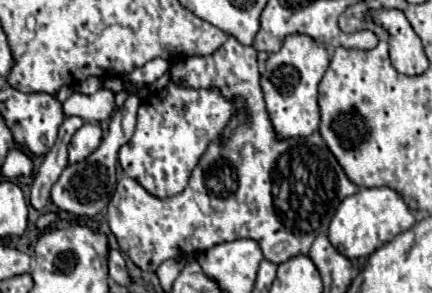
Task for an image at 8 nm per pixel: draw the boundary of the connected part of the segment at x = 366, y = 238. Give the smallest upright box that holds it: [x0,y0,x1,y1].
[328,186,416,260]

